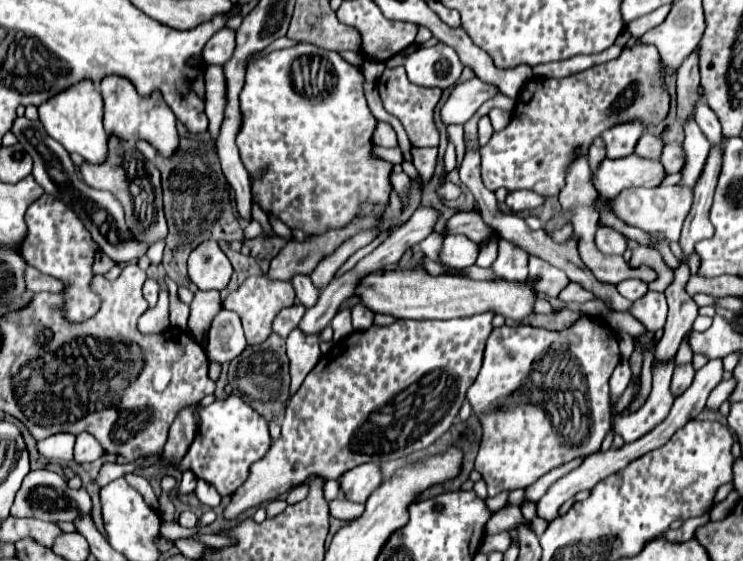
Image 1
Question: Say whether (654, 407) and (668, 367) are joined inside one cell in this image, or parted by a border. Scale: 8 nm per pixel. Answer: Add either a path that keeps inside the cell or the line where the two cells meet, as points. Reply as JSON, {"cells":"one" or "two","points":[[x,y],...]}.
{"cells":"one","points":[[660,387]]}

